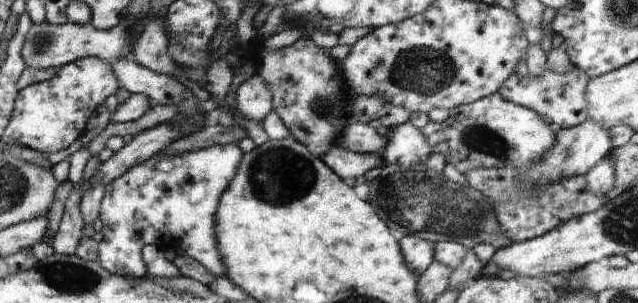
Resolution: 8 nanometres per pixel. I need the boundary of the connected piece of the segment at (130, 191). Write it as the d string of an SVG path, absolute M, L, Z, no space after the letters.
M235 142L195 149L195 151L183 153L179 159L179 165L171 167L170 171L156 170L157 158L153 157L131 167L121 177L107 183L104 187L105 195L100 203L98 217L102 222L100 232L103 234L103 239L98 243L97 261L102 264L103 269L113 275L145 277L148 273L142 259L143 246L169 241L177 245L185 255L201 263L211 275L225 276L224 259L221 259L219 255L217 237L215 237L215 213L217 213L217 205L219 205L223 191L229 187L235 175L238 175L243 154L244 152Z

